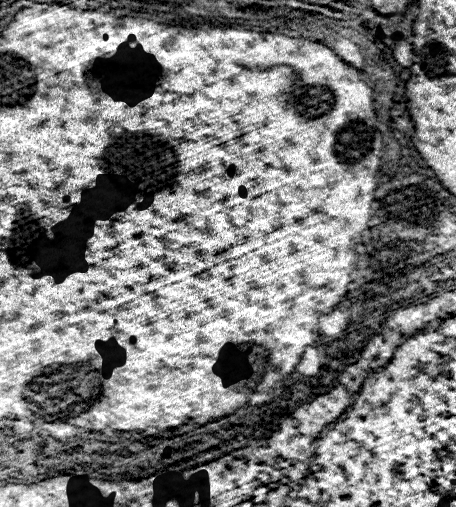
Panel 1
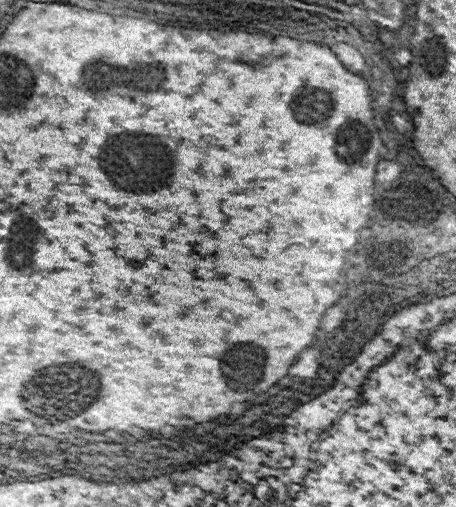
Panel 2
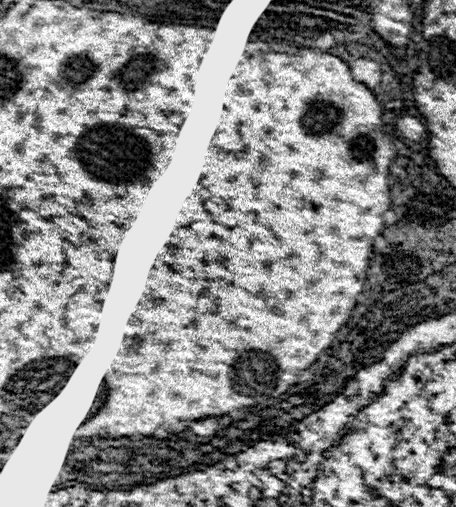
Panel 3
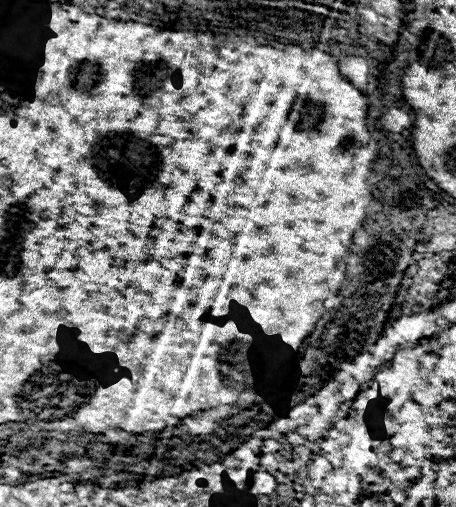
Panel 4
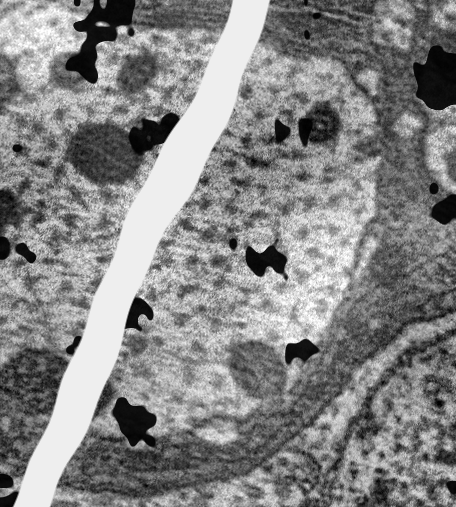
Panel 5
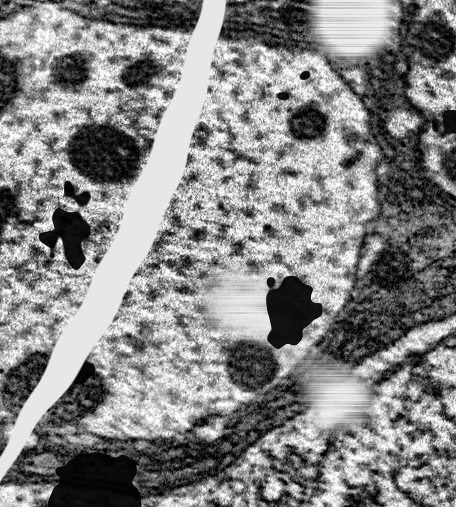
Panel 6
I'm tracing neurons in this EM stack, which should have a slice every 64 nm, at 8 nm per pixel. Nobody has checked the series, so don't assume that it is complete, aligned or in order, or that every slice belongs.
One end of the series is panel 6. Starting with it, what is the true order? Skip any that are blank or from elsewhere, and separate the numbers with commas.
6, 5, 4, 3, 2, 1

